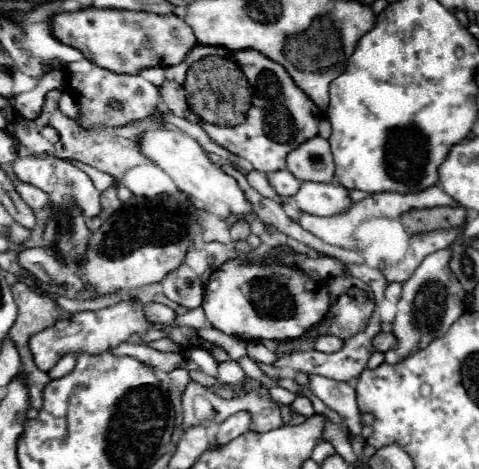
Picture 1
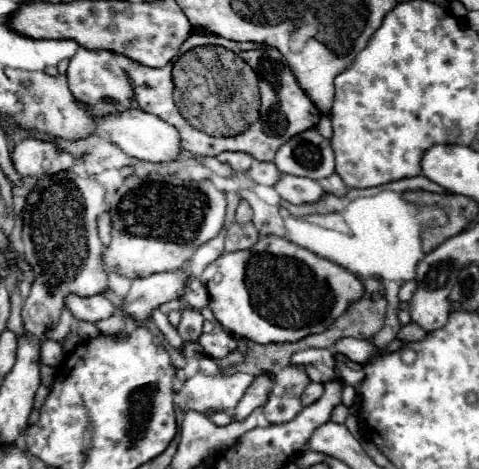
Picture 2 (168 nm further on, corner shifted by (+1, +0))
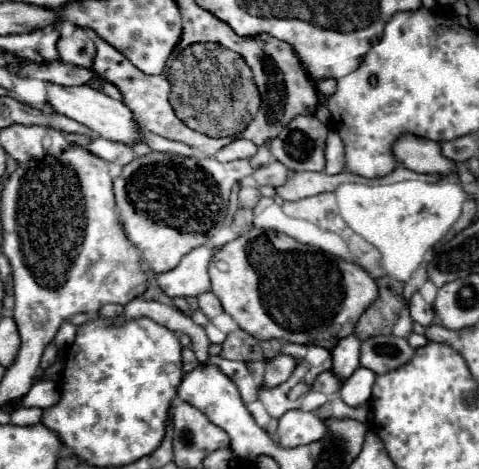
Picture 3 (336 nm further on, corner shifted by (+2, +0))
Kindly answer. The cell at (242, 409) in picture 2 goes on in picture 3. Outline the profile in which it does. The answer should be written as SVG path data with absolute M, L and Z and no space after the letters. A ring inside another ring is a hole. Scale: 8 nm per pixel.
M279 354L273 360L269 360L267 372L265 372L265 378L263 378L263 386L277 386L277 384L285 382L291 376L297 362L299 360L293 360L293 356L285 356L285 354Z

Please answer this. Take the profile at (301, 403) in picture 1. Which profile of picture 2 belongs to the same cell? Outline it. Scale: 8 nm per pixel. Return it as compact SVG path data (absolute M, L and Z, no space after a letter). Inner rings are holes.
M310 382L310 384L306 386L304 394L302 394L302 404L304 404L304 406L310 406L310 404L314 404L314 402L316 402L316 400L322 396L322 392L324 392L324 386L322 386L322 384Z

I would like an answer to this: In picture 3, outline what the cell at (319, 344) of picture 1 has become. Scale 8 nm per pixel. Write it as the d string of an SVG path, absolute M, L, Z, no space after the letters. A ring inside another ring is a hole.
M373 336L361 346L361 366L373 370L375 374L385 374L397 370L413 358L415 348L409 346L407 338L399 336Z

